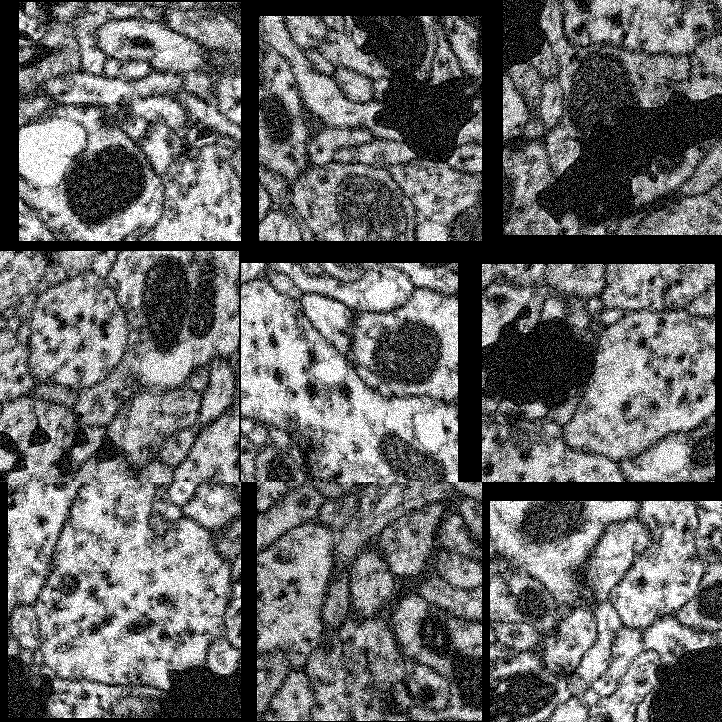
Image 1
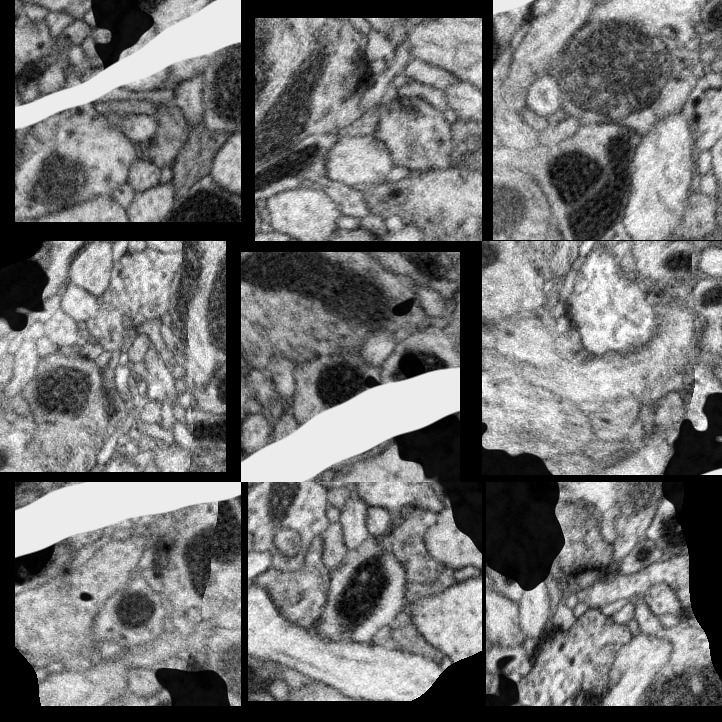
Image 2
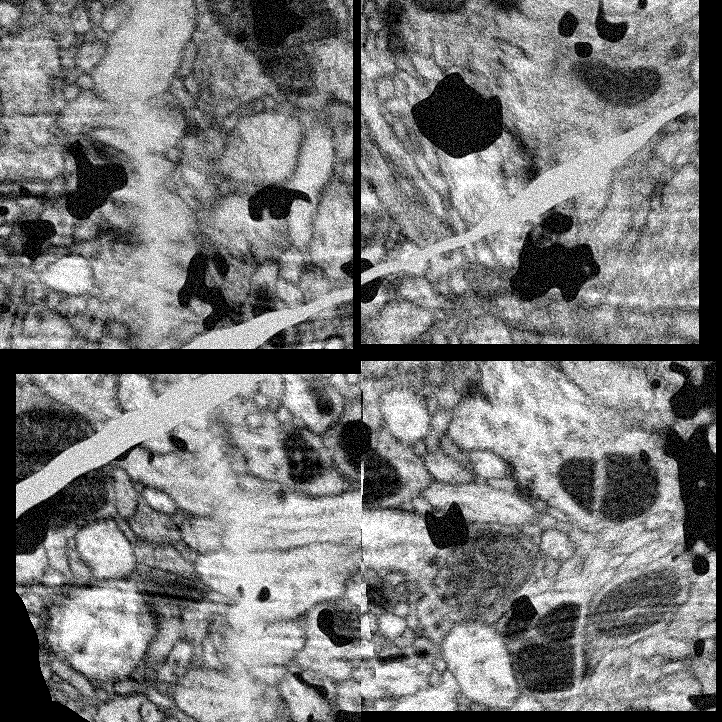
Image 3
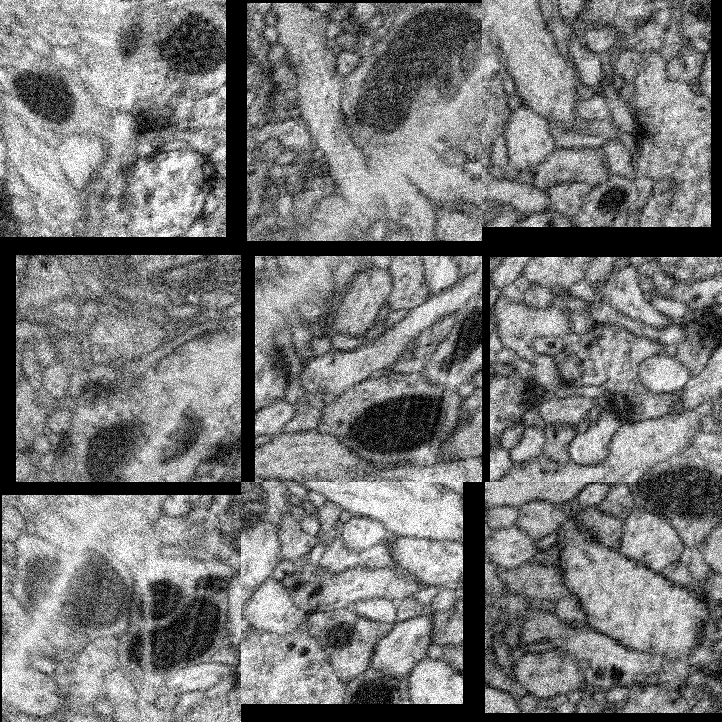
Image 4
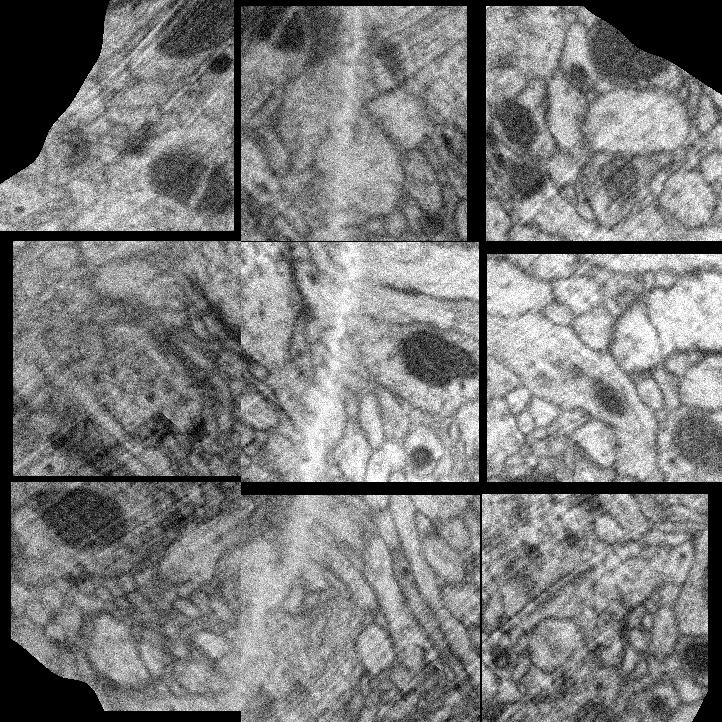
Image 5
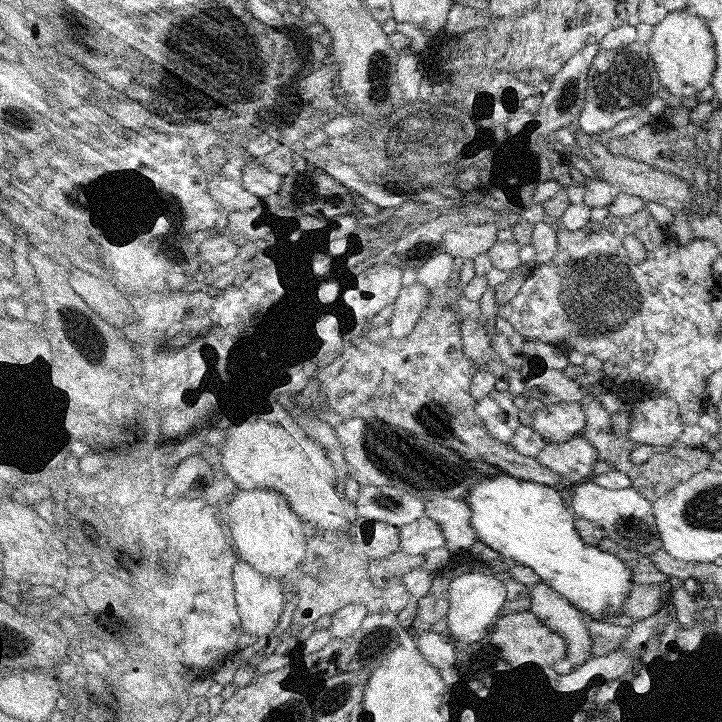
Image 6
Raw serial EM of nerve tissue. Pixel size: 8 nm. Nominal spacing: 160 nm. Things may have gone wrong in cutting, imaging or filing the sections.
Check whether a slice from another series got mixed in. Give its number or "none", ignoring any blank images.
1

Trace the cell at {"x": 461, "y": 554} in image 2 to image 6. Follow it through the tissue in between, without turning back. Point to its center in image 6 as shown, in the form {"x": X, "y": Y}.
{"x": 528, "y": 644}

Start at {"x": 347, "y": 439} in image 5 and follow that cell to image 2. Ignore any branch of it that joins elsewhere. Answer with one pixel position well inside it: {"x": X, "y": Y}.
{"x": 300, "y": 210}

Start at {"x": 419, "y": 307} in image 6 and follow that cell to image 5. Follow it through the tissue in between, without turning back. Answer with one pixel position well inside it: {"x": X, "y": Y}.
{"x": 391, "y": 456}

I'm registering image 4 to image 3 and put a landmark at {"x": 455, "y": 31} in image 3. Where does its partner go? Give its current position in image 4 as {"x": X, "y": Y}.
{"x": 177, "y": 89}

